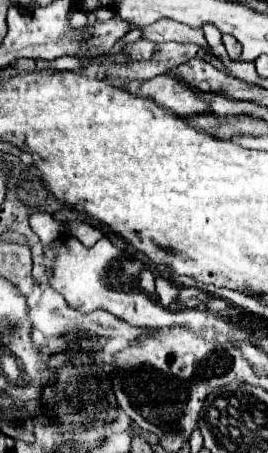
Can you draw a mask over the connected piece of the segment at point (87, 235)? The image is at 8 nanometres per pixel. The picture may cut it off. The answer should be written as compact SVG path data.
M70 222L70 234L76 236L84 246L94 246L100 238L104 238L104 232L100 228L84 222Z

